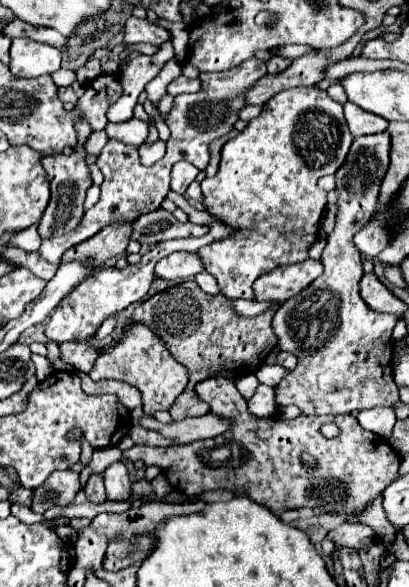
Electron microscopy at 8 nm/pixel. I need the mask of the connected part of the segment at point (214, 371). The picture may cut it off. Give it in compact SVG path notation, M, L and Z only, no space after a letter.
M194 280L168 288L136 306L132 320L136 324L148 326L166 344L170 354L188 370L190 382L170 410L174 420L184 420L186 416L204 416L210 412L210 406L196 396L194 386L198 382L210 376L228 376L238 380L246 374L254 374L264 364L266 356L278 344L270 326L274 312L276 308L252 318L240 316L232 308L230 298L226 300L224 296L208 296Z

